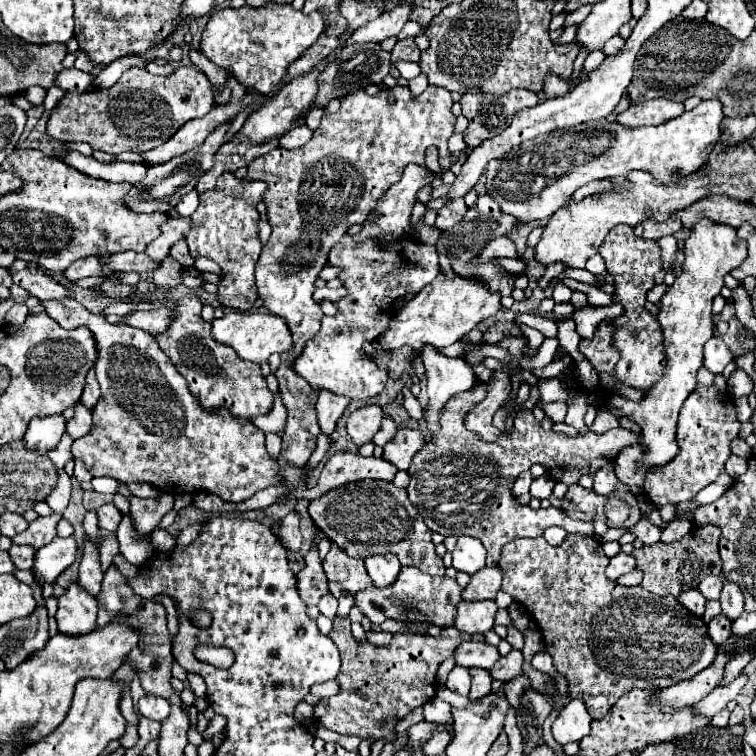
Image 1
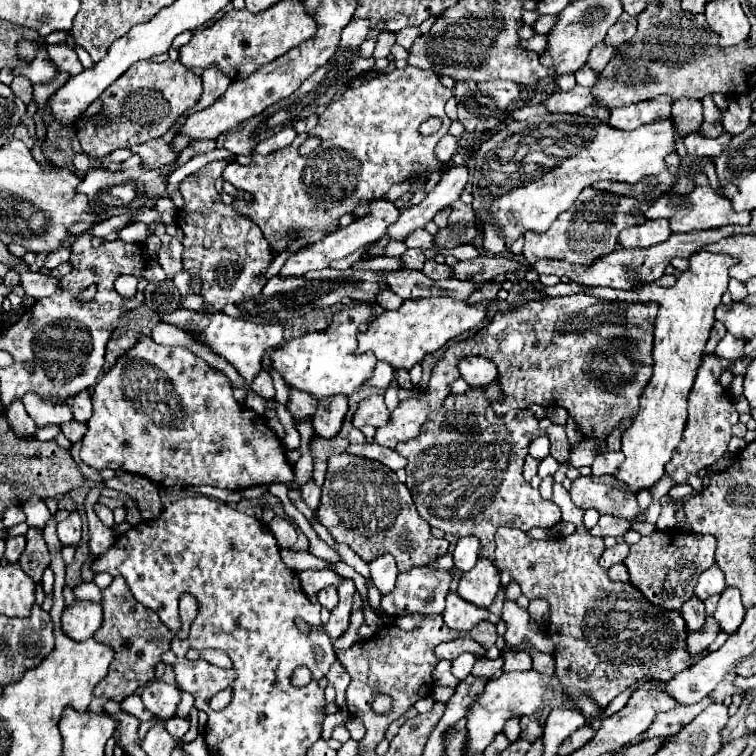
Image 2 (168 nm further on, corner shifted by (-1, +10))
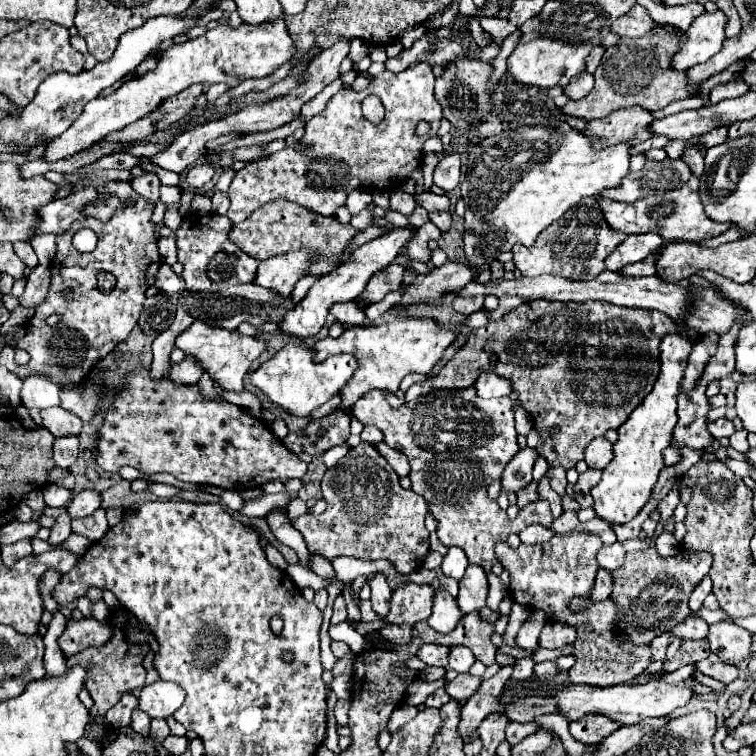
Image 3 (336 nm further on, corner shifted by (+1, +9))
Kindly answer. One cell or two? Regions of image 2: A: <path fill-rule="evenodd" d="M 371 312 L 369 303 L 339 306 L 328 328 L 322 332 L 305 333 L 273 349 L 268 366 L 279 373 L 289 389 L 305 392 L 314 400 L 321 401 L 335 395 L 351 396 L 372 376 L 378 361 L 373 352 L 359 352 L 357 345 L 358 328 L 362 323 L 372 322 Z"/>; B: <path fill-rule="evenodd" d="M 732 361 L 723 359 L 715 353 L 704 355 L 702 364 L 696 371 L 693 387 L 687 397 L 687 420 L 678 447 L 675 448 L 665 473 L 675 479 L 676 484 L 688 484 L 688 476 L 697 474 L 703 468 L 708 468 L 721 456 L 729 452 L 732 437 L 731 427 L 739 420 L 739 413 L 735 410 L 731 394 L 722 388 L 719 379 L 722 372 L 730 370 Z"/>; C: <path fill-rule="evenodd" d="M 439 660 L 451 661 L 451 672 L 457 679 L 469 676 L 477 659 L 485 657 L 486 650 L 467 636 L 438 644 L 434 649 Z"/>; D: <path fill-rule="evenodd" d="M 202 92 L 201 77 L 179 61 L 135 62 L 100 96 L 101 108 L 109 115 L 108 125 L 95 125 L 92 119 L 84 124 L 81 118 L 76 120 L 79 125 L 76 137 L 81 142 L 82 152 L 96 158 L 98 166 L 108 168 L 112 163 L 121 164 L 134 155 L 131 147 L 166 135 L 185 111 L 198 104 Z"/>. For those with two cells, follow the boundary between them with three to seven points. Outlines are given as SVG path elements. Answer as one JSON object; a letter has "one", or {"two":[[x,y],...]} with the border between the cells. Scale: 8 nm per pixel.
{"A":"one","B":"one","C":{"two":[[478,658],[468,651],[464,651],[451,661]]},"D":{"two":[[130,149],[128,147],[119,147],[102,157],[96,158]]}}

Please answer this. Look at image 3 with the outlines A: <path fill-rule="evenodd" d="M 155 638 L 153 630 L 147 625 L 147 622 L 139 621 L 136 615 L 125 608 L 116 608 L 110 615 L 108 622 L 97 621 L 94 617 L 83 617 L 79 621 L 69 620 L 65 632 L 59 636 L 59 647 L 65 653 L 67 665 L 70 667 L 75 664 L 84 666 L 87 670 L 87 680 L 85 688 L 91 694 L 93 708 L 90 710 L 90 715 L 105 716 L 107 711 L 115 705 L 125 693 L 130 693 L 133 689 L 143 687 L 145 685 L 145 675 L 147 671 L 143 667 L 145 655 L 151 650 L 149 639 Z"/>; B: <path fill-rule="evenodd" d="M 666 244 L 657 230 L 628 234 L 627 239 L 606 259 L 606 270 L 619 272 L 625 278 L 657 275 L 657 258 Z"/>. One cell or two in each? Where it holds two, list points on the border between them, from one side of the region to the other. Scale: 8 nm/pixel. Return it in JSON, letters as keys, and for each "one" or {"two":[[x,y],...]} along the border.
{"A":{"two":[[107,623],[109,637],[106,641],[99,645],[82,648],[68,658]]},"B":{"two":[[659,250],[650,252],[642,260],[626,264],[619,271]]}}

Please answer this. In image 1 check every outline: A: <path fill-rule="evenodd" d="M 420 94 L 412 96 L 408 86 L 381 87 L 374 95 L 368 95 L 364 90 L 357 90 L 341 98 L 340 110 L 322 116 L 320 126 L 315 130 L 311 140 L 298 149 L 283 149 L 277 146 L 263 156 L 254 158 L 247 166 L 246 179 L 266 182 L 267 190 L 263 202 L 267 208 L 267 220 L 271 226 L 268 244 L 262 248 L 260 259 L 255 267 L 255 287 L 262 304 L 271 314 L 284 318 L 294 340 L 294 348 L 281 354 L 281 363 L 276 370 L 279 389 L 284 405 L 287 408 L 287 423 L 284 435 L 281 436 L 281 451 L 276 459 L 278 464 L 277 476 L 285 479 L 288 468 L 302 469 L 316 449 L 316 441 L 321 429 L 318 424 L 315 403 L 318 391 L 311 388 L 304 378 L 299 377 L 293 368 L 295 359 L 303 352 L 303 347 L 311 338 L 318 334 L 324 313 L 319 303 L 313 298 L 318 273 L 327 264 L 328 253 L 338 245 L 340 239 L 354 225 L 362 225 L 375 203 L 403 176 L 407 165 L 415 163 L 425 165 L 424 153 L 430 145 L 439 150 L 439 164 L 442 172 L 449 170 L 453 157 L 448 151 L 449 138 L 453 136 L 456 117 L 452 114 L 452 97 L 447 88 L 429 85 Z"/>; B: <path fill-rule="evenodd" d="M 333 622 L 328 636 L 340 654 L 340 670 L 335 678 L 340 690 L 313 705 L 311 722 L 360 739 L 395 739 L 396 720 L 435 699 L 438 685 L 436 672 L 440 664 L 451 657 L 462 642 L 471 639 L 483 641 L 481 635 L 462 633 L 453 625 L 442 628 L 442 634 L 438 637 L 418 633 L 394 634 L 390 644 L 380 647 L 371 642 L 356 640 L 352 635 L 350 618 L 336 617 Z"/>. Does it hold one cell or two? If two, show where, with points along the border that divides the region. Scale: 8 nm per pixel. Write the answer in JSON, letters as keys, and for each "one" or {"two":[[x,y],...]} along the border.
{"A":"one","B":"one"}

